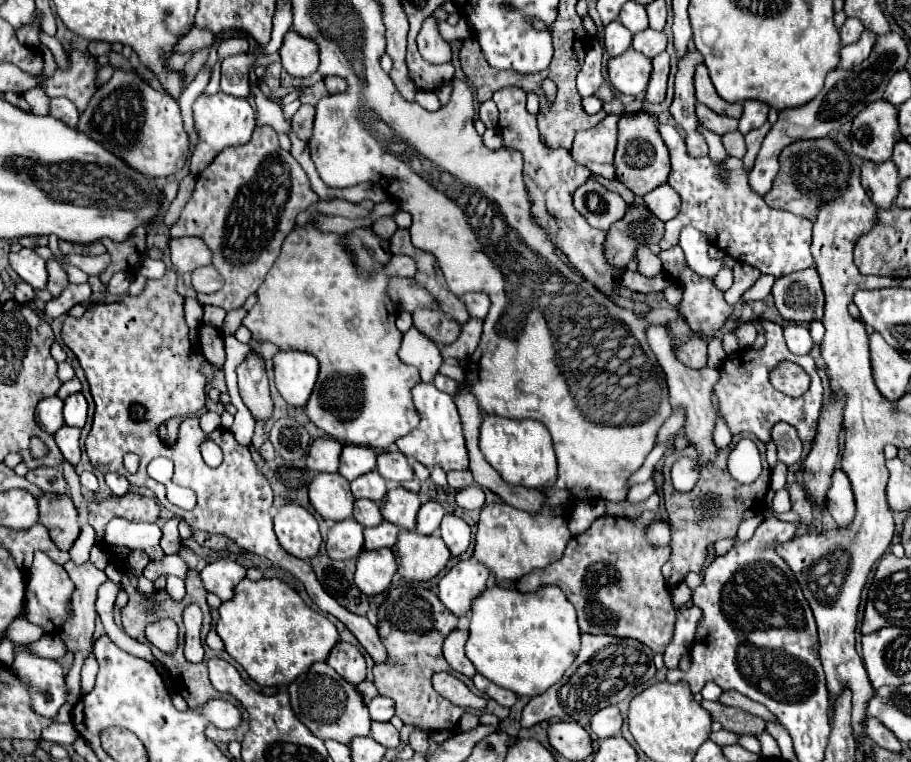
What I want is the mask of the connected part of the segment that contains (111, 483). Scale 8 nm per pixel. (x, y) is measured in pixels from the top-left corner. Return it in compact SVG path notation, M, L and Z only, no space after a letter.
M106 473L106 475L104 475L104 481L106 481L106 485L110 487L110 491L112 491L114 495L124 495L124 493L128 491L128 481L126 481L126 477L122 477L122 475Z

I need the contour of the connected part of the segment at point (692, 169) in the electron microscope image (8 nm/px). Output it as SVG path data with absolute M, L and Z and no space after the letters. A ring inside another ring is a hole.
M658 125L658 133L670 151L672 171L668 185L680 195L682 207L680 213L664 223L664 237L660 239L660 249L670 249L678 245L680 229L690 225L702 231L714 245L730 253L732 259L750 263L762 273L774 277L784 277L808 267L814 267L814 257L810 253L812 239L812 221L782 211L772 209L764 203L762 197L756 197L748 189L748 173L742 171L742 161L728 157L722 165L712 163L708 157L692 159L684 149L684 139L674 125Z

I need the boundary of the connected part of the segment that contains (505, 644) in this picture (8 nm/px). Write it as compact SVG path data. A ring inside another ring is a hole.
M548 585L536 593L522 595L512 589L484 589L472 601L470 637L466 657L492 683L516 695L540 695L552 687L572 665L580 651L580 629L576 609L560 587Z

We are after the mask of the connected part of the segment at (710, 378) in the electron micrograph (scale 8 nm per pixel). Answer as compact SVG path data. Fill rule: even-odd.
M650 327L648 329L648 343L652 345L652 351L656 353L664 373L666 373L666 379L668 379L668 387L670 387L670 403L672 407L676 409L678 405L686 407L686 425L684 425L684 435L690 439L690 443L696 445L696 449L700 451L700 463L704 465L704 461L710 461L712 457L716 457L716 445L712 441L712 429L714 429L714 421L716 421L716 411L712 409L712 401L710 401L710 393L712 393L712 387L718 383L720 379L720 371L718 369L690 369L686 365L682 365L674 351L672 351L672 345L670 345L670 339L668 339L668 333L664 327Z

